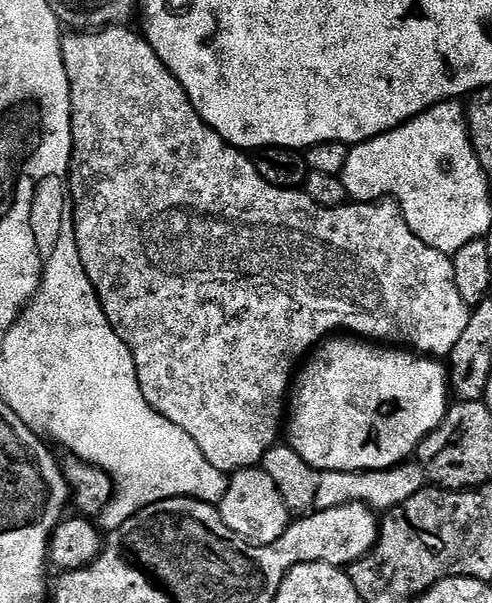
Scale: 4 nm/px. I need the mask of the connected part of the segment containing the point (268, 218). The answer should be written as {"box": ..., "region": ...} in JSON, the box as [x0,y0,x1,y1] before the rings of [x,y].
{"box":[61,24,471,472],"region":[[[122,24],[119,26],[106,26],[104,30],[69,32],[62,37],[61,47],[63,48],[63,64],[67,68],[67,80],[71,84],[73,155],[69,164],[68,179],[75,244],[79,248],[79,260],[83,260],[83,268],[99,296],[101,307],[111,324],[111,328],[123,340],[123,344],[127,344],[127,348],[135,360],[135,372],[139,380],[139,388],[143,392],[147,404],[151,404],[151,408],[155,408],[155,412],[159,412],[164,418],[171,420],[171,424],[179,424],[179,428],[183,428],[183,432],[187,432],[187,436],[191,436],[191,440],[195,440],[195,444],[199,444],[199,452],[203,452],[203,456],[207,456],[207,460],[211,460],[211,464],[215,464],[215,468],[226,472],[236,472],[256,467],[263,460],[265,453],[272,446],[278,445],[279,438],[277,438],[277,433],[280,430],[282,433],[283,430],[283,419],[287,414],[287,395],[291,390],[291,379],[294,377],[302,359],[330,332],[348,332],[350,335],[360,336],[365,340],[376,340],[381,344],[404,344],[422,356],[432,356],[438,360],[448,356],[451,348],[455,348],[456,342],[459,341],[459,335],[467,329],[467,320],[471,313],[471,307],[465,303],[463,296],[459,296],[459,288],[455,288],[455,268],[453,267],[452,257],[439,252],[435,248],[431,248],[427,244],[423,244],[423,240],[419,240],[419,236],[415,236],[411,232],[401,207],[392,200],[376,202],[350,201],[343,206],[323,208],[319,204],[315,204],[315,200],[311,200],[311,196],[307,196],[304,189],[288,190],[287,188],[279,188],[275,184],[267,184],[267,180],[263,180],[263,176],[259,176],[259,172],[253,163],[253,158],[248,153],[238,150],[236,146],[230,146],[201,119],[197,109],[185,97],[179,80],[175,80],[175,76],[171,76],[171,72],[165,67],[163,60],[159,60],[159,56],[155,56],[151,44],[147,44],[147,40],[138,31],[136,34],[135,31],[128,30],[129,28],[128,25]]]}

